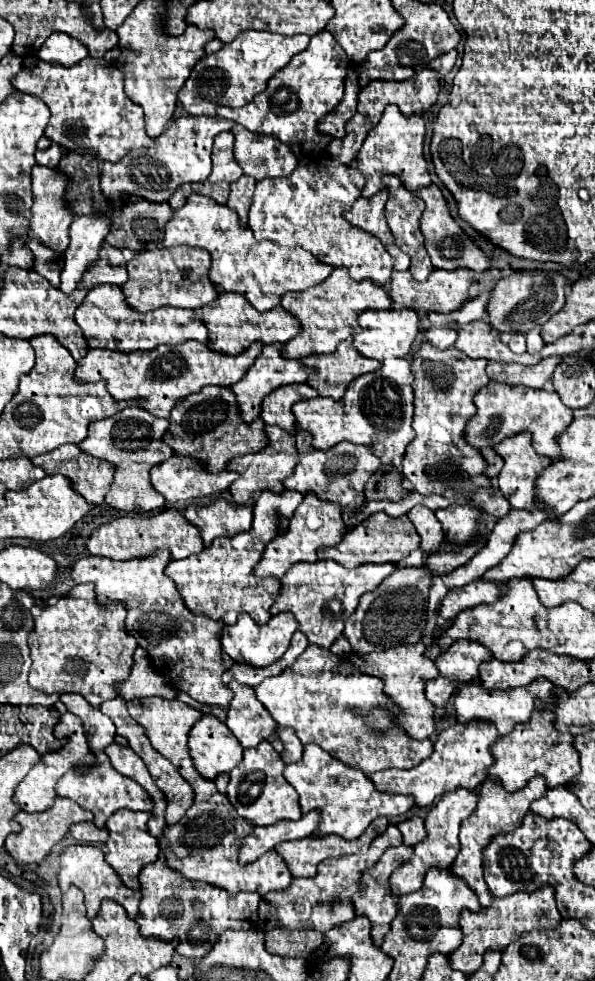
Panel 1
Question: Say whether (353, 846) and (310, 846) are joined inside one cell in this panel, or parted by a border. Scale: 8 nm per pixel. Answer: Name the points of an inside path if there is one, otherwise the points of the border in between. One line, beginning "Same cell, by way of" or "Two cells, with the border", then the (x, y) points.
Same cell, by way of (323, 845)

